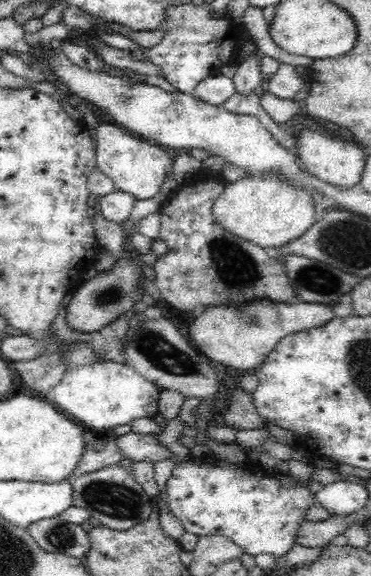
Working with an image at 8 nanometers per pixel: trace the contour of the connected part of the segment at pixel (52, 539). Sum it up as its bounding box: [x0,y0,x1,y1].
[25,517,89,559]

